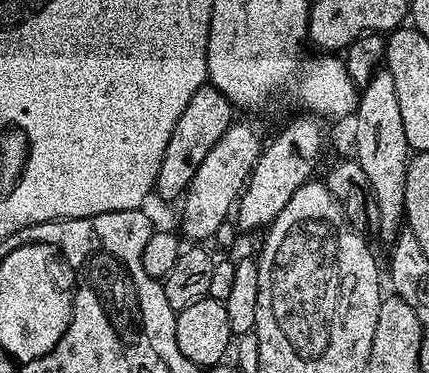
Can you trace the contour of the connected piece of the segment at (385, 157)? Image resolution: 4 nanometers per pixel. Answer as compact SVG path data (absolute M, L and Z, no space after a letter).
M382 67L377 70L377 74L371 79L371 83L367 83L360 90L357 98L357 108L355 110L355 118L357 122L353 125L353 145L357 148L355 153L355 159L359 163L359 167L363 167L363 172L367 174L367 183L371 183L371 191L375 195L375 212L377 212L377 229L381 232L381 237L385 240L385 243L392 242L393 238L398 233L402 232L403 226L406 224L405 219L405 196L407 195L407 167L411 160L411 150L407 143L407 134L403 131L403 119L399 112L399 95L395 95L395 79L391 79L391 71L387 67Z

